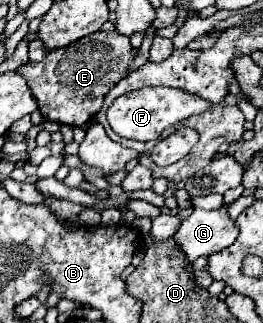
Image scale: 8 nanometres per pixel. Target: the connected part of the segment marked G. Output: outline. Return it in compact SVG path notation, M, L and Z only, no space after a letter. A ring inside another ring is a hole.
M227 206L217 210L195 208L191 216L183 218L175 240L189 258L189 262L199 256L211 256L223 248L229 248L239 234L237 224L229 218Z

